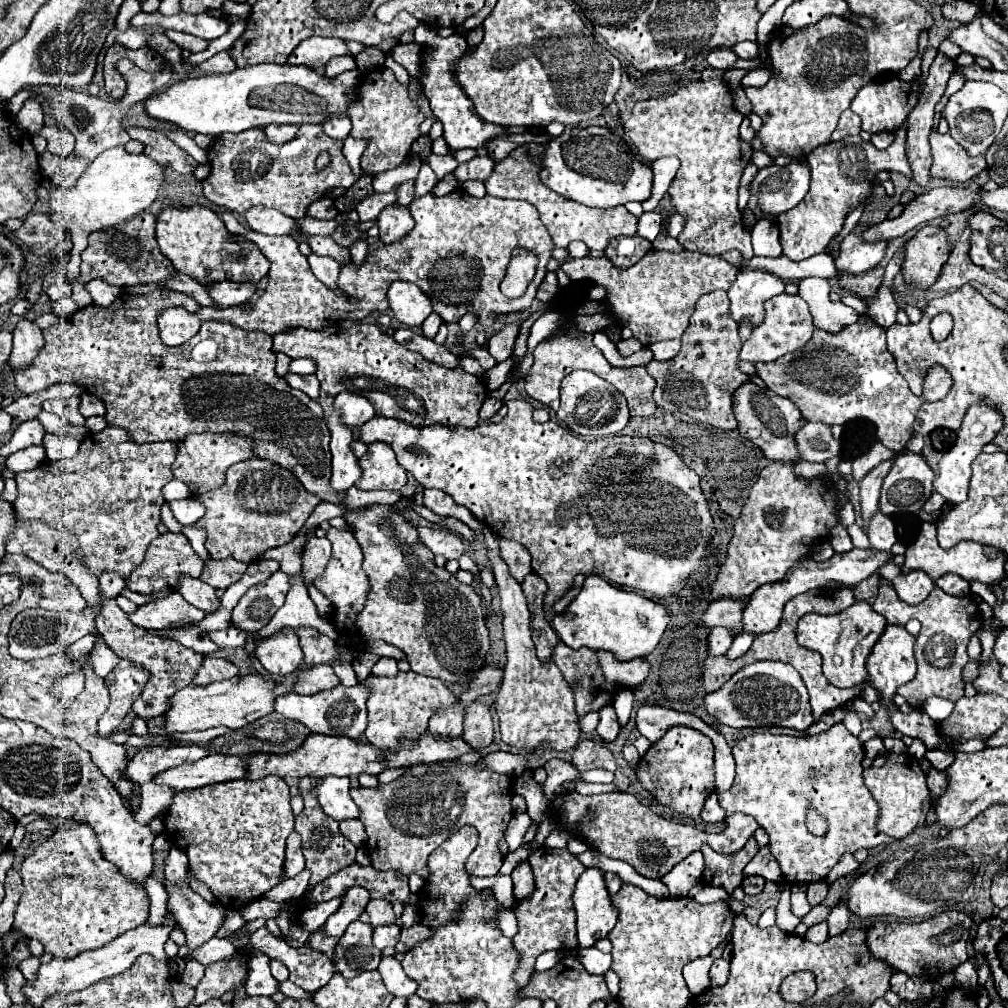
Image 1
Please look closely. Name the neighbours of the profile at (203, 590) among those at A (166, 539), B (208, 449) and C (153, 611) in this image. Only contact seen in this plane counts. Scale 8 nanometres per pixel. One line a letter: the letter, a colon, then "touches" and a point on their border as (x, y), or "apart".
A: touches (184, 573)
B: apart
C: touches (190, 603)

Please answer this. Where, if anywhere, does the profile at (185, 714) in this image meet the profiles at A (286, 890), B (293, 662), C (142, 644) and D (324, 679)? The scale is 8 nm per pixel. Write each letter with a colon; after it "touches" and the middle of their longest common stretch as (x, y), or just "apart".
A: apart
B: touches (285, 675)
C: touches (170, 696)
D: touches (295, 681)

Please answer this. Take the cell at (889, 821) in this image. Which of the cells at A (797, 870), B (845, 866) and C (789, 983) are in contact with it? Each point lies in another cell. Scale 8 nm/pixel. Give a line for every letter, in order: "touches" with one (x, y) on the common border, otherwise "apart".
A: touches (878, 807)
B: apart
C: apart

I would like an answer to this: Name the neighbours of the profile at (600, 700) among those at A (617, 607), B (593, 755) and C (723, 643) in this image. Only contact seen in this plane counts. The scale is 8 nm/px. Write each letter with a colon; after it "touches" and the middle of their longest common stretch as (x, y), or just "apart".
A: touches (577, 647)
B: apart
C: apart

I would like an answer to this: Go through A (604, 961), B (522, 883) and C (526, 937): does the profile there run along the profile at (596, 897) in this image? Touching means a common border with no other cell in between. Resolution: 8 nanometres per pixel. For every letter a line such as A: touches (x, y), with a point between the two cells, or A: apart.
A: touches (583, 949)
B: apart
C: touches (574, 910)

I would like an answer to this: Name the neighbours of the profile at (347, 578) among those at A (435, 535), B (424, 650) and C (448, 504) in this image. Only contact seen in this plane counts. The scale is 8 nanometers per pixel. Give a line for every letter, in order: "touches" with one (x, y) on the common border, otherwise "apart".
A: apart
B: touches (368, 581)
C: apart

